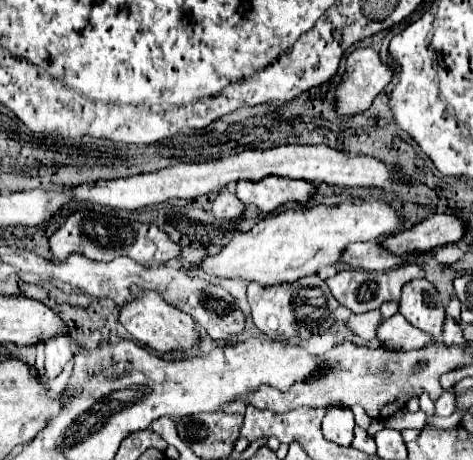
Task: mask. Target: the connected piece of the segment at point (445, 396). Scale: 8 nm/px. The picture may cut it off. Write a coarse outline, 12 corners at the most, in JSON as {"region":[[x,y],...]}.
{"region":[[444,391],[434,401],[436,415],[448,417],[456,407],[452,391]]}

